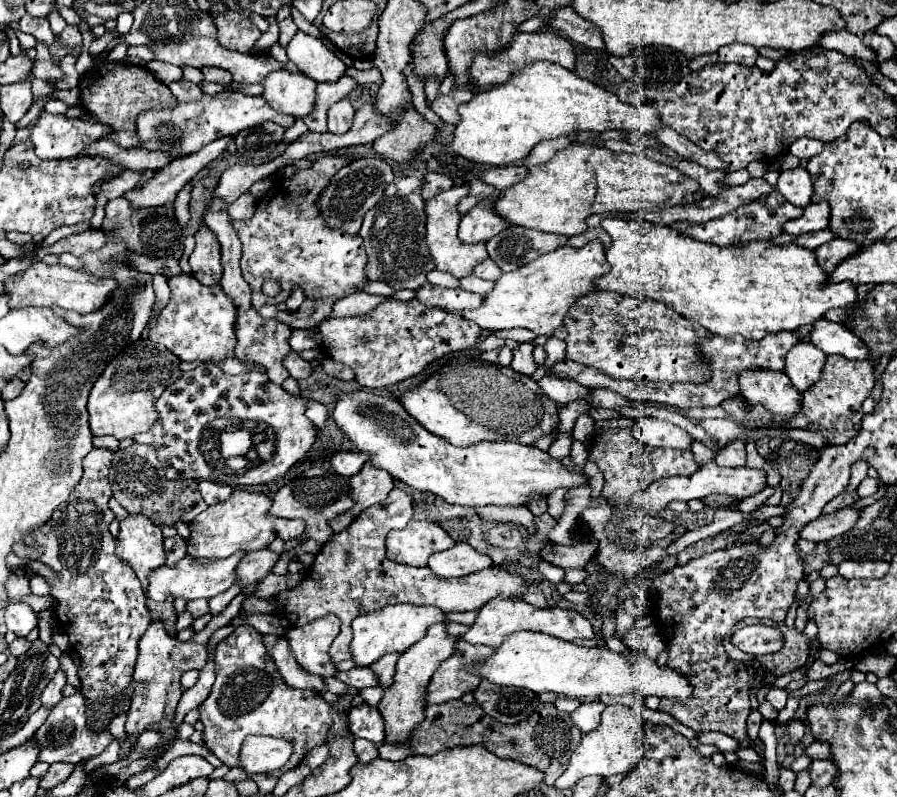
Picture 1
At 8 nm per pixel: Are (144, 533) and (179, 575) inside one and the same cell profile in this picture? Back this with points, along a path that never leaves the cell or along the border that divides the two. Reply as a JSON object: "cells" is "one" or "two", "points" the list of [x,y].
{"cells":"two","points":[[145,589],[148,587],[148,576],[150,576],[150,572],[152,572],[153,569],[158,569],[159,567],[162,567],[164,564],[166,564]]}

